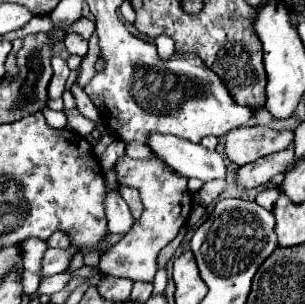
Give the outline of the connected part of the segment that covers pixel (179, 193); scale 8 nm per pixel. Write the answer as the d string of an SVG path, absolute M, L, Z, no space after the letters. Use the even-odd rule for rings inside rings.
M122 156L116 162L118 180L126 186L136 186L140 190L140 198L144 204L142 216L134 222L130 232L114 246L110 246L102 258L98 268L104 274L120 276L128 280L144 280L152 282L154 274L158 270L156 256L158 252L178 234L180 226L186 224L190 210L192 210L192 192L186 188L186 178L178 176L176 172L168 170L166 166L154 162L154 160L132 160L128 156Z

